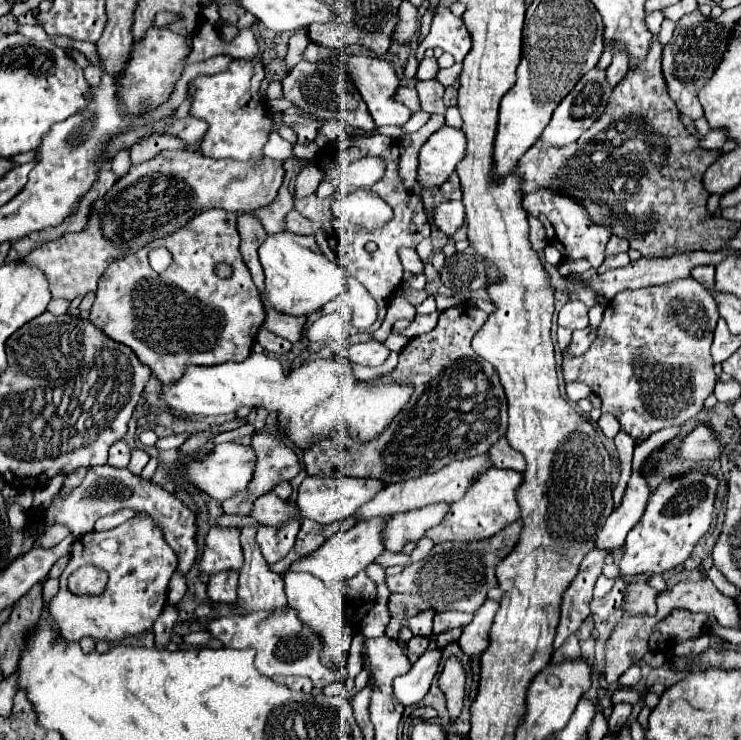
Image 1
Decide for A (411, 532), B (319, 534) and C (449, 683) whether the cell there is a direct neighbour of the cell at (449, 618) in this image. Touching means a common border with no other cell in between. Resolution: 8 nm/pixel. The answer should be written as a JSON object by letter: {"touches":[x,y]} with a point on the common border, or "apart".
{"A":"apart","B":"apart","C":"apart"}

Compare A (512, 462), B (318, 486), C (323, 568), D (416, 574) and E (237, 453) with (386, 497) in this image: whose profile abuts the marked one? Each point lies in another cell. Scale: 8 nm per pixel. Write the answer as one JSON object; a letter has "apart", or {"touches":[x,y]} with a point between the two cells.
{"A":{"touches":[490,459]},"B":{"touches":[369,500]},"C":{"touches":[374,516]},"D":"apart","E":"apart"}

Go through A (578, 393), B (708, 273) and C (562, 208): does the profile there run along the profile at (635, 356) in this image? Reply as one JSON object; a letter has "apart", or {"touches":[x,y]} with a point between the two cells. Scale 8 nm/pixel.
{"A":{"touches":[581,382]},"B":{"touches":[699,282]},"C":"apart"}

